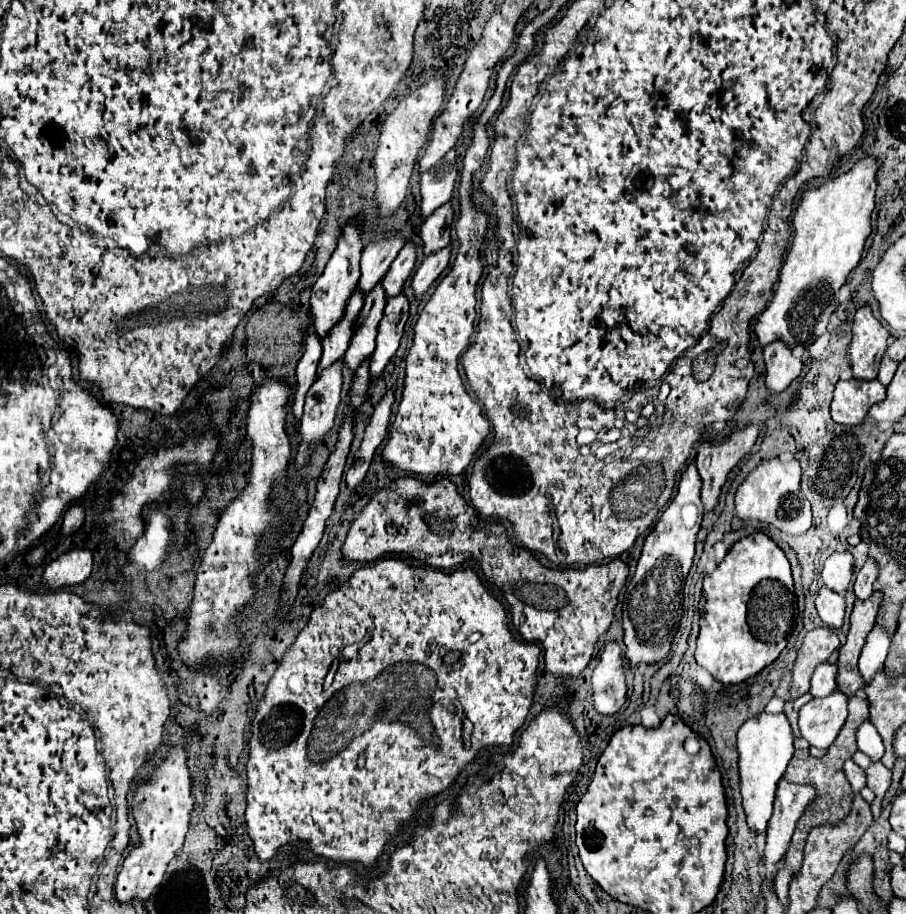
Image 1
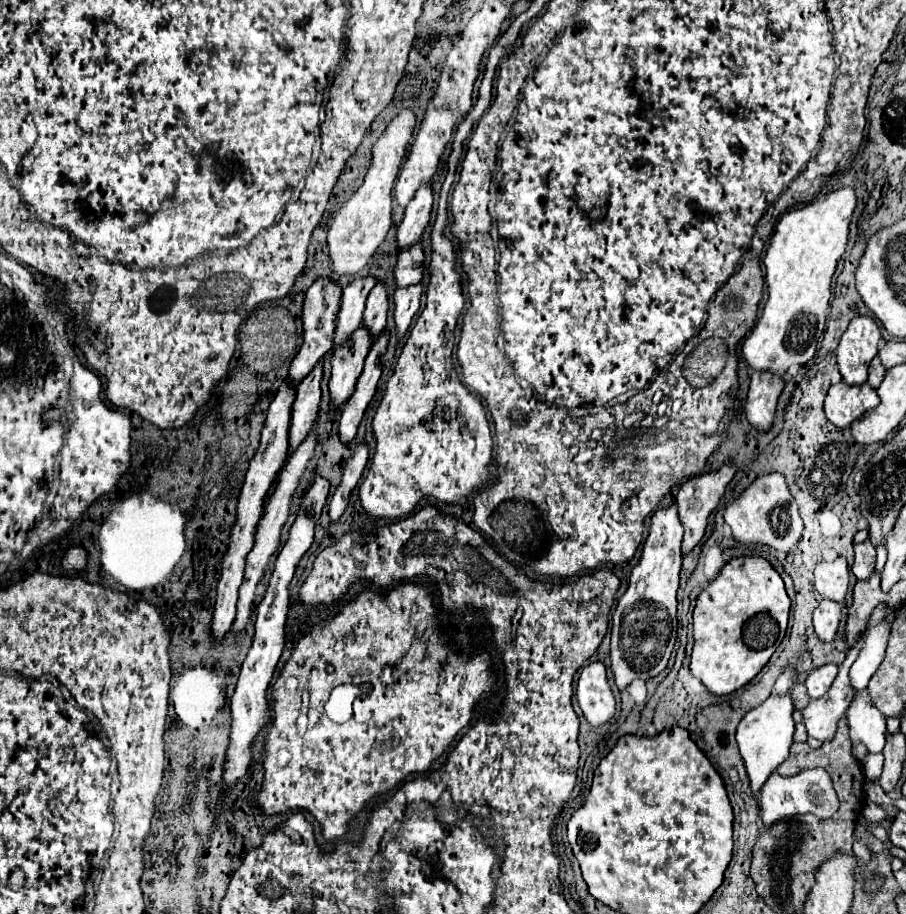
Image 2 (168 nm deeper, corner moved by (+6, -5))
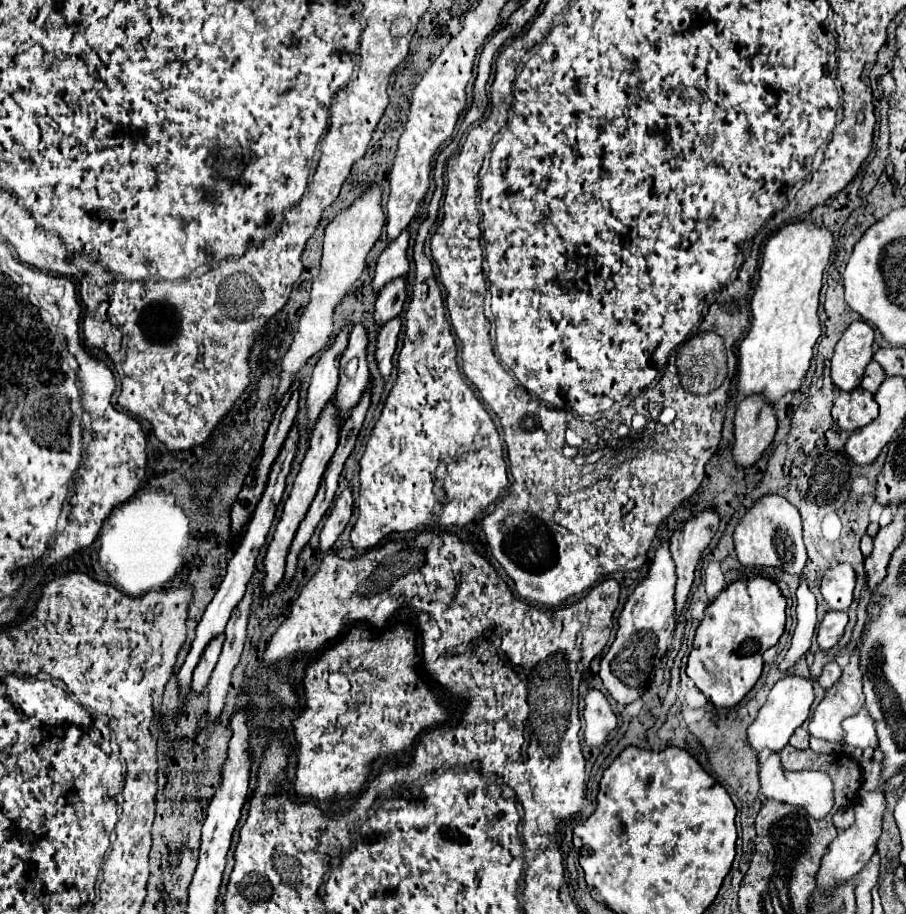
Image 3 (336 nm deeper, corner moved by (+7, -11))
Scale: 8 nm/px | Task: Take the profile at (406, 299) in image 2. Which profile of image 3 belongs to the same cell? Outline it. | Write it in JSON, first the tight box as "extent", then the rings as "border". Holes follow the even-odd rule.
{"extent":[375,317,401,383],"border":[[[395,317],[391,319],[389,323],[385,323],[377,335],[377,349],[375,349],[375,361],[377,361],[377,367],[379,367],[379,373],[381,373],[381,379],[383,383],[389,379],[389,373],[391,373],[391,357],[393,357],[393,351],[397,347],[397,335],[401,331],[401,319]]]}

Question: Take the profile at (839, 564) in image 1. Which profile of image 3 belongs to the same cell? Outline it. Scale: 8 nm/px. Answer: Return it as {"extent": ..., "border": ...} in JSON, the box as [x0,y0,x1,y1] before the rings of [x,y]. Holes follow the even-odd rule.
{"extent":[821,563,855,611],"border":[[[841,563],[825,571],[821,581],[821,593],[829,609],[847,611],[847,607],[853,601],[853,589],[855,589],[855,571],[849,563]]]}

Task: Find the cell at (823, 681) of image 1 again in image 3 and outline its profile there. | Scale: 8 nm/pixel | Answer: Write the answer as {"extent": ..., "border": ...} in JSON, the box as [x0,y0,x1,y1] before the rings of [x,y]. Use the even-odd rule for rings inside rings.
{"extent":[817,661,841,689],"border":[[[831,661],[831,663],[827,663],[827,665],[823,667],[823,673],[821,673],[821,677],[819,677],[817,681],[819,681],[821,687],[829,689],[829,687],[835,685],[835,681],[837,681],[839,677],[841,677],[841,667],[839,667],[835,661]]]}

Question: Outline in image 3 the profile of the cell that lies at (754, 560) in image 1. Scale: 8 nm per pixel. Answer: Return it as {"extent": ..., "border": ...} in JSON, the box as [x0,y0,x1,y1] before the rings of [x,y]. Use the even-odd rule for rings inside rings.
{"extent":[687,577,785,705],"border":[[[753,577],[731,583],[705,609],[687,661],[687,675],[715,705],[737,705],[757,683],[763,671],[763,653],[771,649],[785,629],[785,597],[771,579]]]}

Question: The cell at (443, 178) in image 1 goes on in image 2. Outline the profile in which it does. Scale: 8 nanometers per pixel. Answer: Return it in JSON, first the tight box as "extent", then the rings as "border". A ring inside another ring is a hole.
{"extent":[398,181,434,249],"border":[[[432,181],[420,185],[420,189],[416,191],[414,199],[408,203],[406,207],[406,215],[402,225],[398,227],[398,247],[404,249],[408,245],[414,245],[420,241],[424,229],[430,223],[430,215],[432,215],[432,203],[434,203],[434,195],[432,195]]]}

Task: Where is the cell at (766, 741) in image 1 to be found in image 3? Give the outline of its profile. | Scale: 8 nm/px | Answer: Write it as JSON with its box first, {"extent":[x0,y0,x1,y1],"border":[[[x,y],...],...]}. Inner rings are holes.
{"extent":[749,675,815,753],"border":[[[785,675],[781,677],[769,691],[769,697],[765,701],[765,705],[761,707],[755,723],[749,727],[749,745],[757,751],[757,753],[765,753],[765,751],[781,751],[787,743],[789,737],[793,735],[793,731],[797,727],[803,725],[803,721],[809,717],[809,709],[811,703],[815,699],[813,693],[813,683],[801,675]]]}

